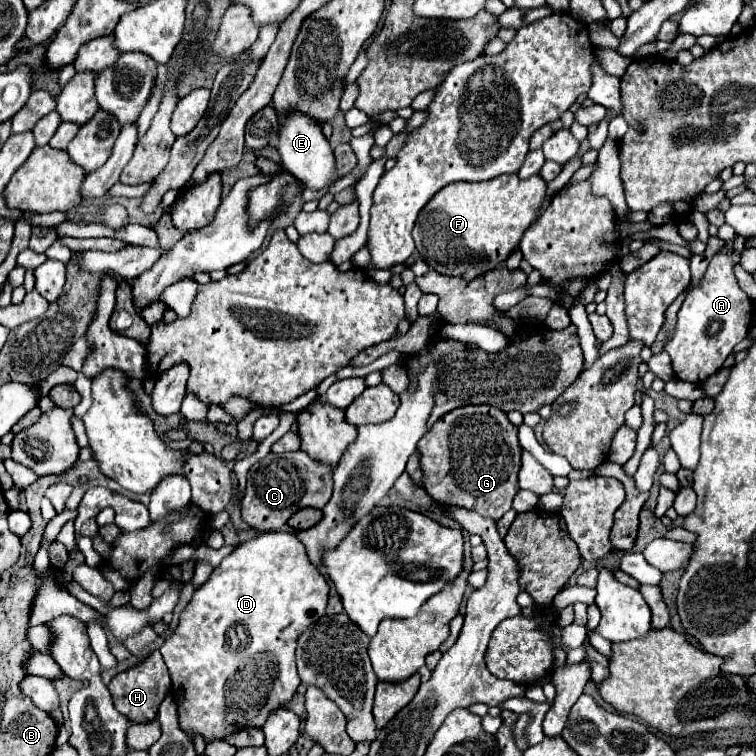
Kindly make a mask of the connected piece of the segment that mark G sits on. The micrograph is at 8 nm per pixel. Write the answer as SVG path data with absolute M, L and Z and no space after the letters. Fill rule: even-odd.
M471 405L453 409L451 413L445 413L417 443L417 451L421 453L421 471L423 471L423 487L425 491L437 499L439 503L463 507L469 511L475 511L489 519L501 519L509 509L511 501L519 491L517 473L521 467L521 445L517 439L517 427L507 419L507 413L497 407L485 407L475 409Z

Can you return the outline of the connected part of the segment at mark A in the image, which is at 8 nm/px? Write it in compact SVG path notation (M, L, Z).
M727 253L713 257L701 285L685 297L677 317L673 339L665 345L665 351L671 357L677 379L701 385L709 375L721 369L733 347L747 337L753 321L753 301L739 287L733 275L733 261Z

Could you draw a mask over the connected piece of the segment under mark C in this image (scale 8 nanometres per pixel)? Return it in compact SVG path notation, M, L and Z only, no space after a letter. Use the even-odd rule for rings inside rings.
M293 451L285 455L273 455L269 453L265 459L257 461L249 469L249 491L241 505L243 521L249 523L249 527L257 531L277 531L283 529L291 515L295 515L299 509L315 507L323 509L325 503L331 499L333 491L333 469L325 467L313 459L309 459L303 451Z

